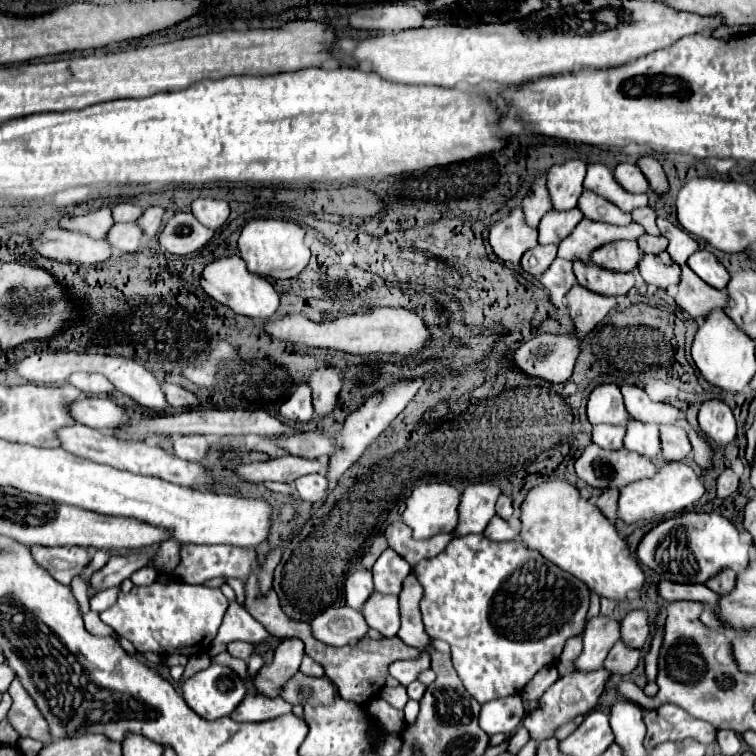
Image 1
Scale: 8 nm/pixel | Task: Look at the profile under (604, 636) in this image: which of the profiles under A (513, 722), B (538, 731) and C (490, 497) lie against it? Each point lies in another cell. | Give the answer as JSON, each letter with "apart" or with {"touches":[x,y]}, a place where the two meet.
{"A":"apart","B":{"touches":[588,670]},"C":"apart"}

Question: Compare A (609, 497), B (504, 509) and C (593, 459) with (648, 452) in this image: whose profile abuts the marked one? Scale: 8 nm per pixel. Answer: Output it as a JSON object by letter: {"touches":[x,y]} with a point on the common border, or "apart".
{"A":"apart","B":"apart","C":{"touches":[639,453]}}

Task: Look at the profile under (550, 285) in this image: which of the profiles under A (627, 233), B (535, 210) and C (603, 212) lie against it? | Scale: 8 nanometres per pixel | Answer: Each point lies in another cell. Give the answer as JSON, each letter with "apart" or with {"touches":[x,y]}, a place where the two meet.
{"A":{"touches":[564,258]},"B":"apart","C":"apart"}

